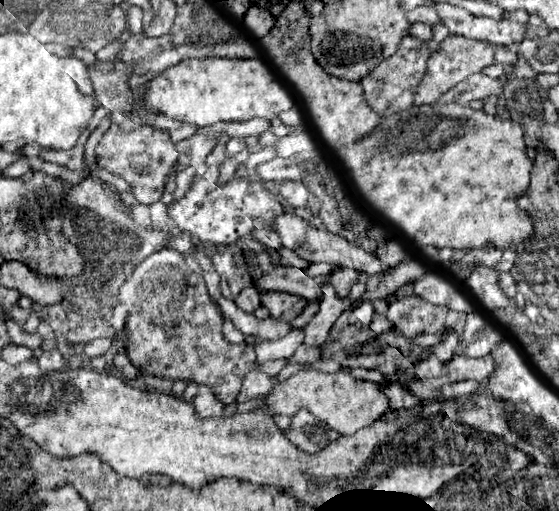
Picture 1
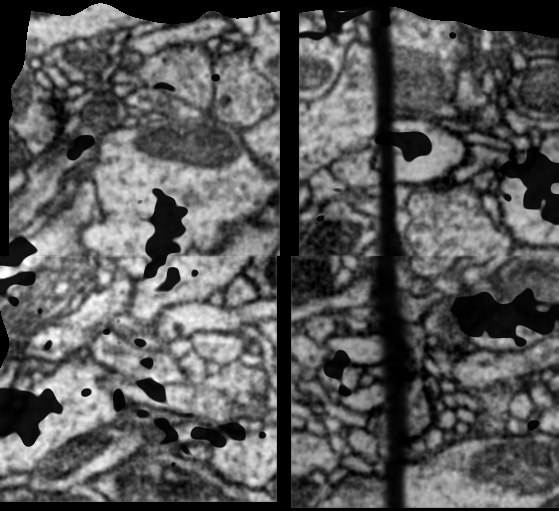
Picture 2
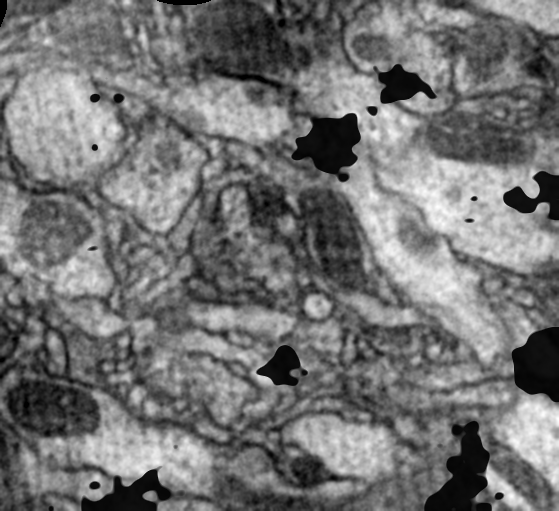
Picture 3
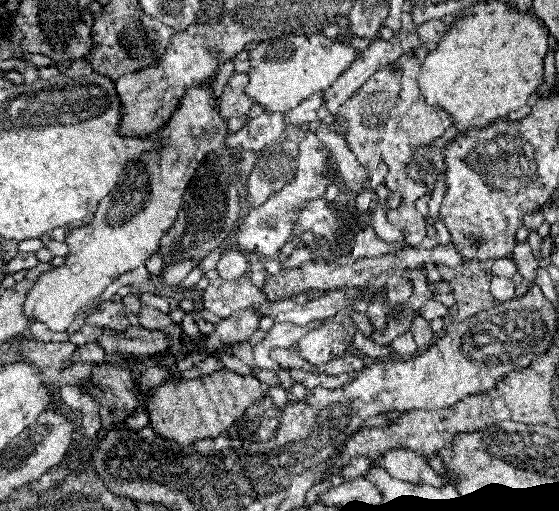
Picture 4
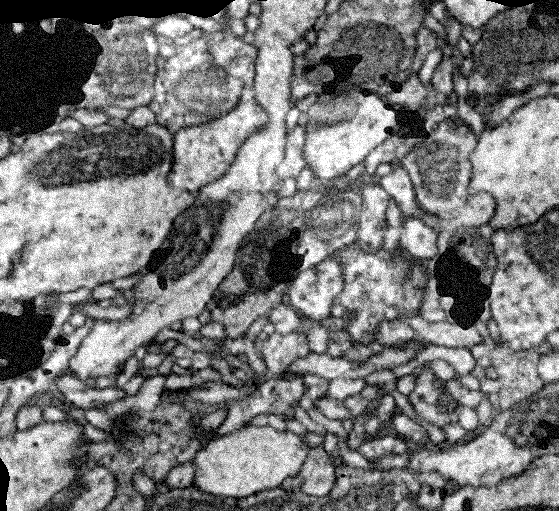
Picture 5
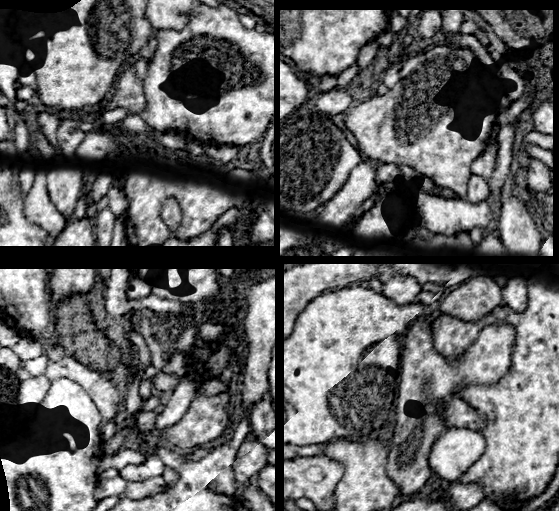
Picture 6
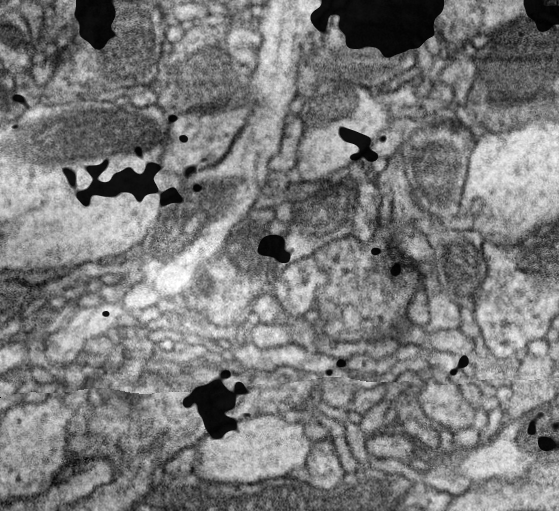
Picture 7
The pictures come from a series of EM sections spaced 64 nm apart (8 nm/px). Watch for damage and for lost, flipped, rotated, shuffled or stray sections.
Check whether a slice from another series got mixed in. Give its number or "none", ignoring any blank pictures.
6

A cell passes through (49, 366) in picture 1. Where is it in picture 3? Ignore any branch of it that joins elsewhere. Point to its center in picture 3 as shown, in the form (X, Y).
(55, 365)

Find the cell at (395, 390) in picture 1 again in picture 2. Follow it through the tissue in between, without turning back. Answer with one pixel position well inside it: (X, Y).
(199, 452)

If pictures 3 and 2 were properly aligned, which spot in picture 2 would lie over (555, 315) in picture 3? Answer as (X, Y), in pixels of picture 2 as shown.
(56, 296)

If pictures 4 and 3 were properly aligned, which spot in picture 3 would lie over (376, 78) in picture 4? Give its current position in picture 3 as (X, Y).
(168, 123)

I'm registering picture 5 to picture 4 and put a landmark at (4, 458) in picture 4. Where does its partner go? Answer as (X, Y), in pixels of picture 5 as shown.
(53, 505)

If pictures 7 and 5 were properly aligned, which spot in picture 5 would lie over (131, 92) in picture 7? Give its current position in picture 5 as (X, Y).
(130, 113)

